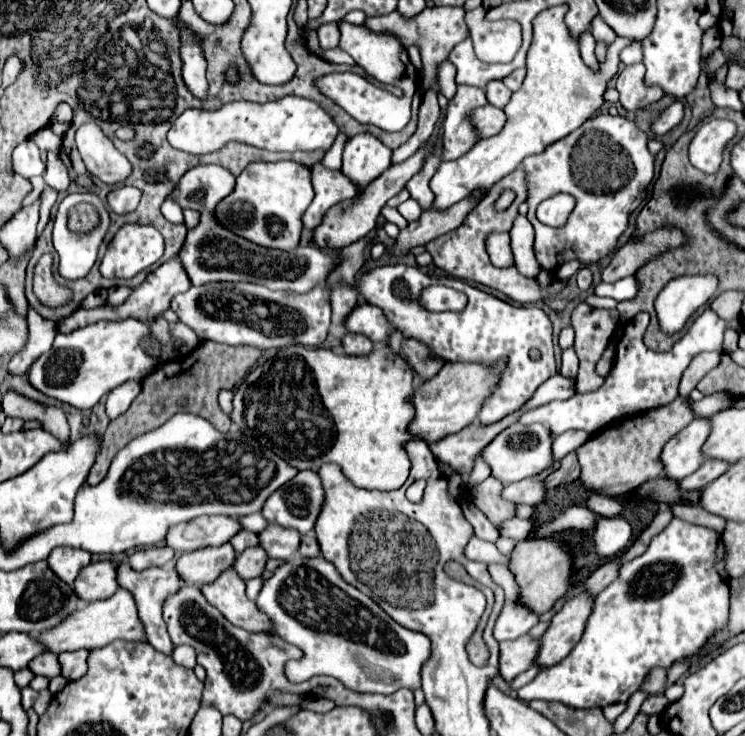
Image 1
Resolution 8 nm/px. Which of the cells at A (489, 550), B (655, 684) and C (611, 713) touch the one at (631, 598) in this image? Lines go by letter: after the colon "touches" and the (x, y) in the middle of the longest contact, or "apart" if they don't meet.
A: apart
B: touches (648, 674)
C: touches (614, 703)

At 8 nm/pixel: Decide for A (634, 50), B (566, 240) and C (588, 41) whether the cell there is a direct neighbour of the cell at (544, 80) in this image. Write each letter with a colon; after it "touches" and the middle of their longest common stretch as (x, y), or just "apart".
A: touches (621, 51)
B: touches (559, 139)
C: touches (584, 62)

